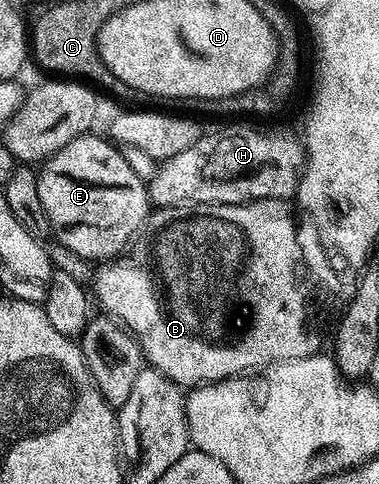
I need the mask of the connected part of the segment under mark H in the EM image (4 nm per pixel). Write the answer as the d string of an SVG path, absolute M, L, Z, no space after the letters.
M223 124L220 130L215 130L212 134L200 133L196 137L193 144L189 144L189 148L185 148L185 152L177 152L177 156L169 156L159 162L159 171L153 176L153 180L147 183L147 196L150 205L155 208L162 208L164 206L185 206L197 204L233 204L234 206L242 206L245 202L256 202L262 198L282 198L284 200L291 200L296 197L299 189L299 178L303 173L305 165L305 146L295 134L286 134L283 130L258 130L258 125L255 124Z

